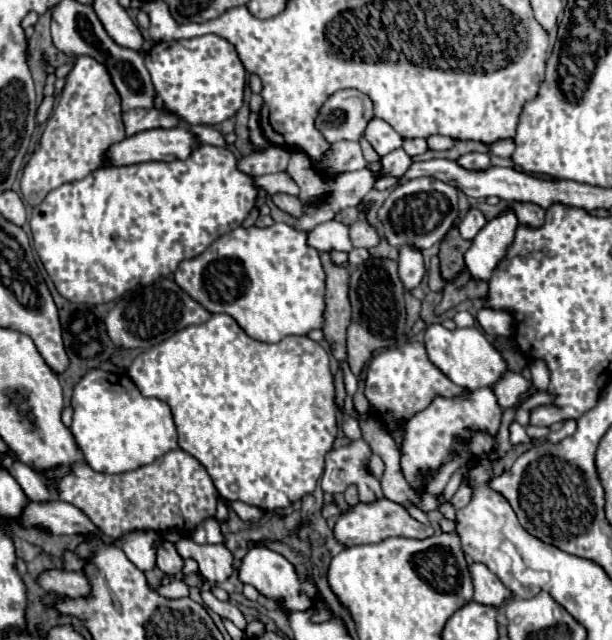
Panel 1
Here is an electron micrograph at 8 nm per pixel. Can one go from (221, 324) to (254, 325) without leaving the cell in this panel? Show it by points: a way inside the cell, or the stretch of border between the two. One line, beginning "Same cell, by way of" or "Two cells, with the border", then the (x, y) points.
Two cells, with the border (212, 314), (224, 313), (230, 315), (249, 337), (263, 343), (275, 344), (285, 339), (285, 337), (307, 336)

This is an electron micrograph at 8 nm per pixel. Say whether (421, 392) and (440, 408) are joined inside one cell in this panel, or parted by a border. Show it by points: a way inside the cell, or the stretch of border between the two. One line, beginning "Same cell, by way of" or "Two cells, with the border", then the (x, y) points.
Two cells, with the border (400, 450), (403, 446), (407, 421), (410, 421), (417, 413), (427, 409), (437, 397), (458, 399), (460, 396), (468, 396), (470, 391)

